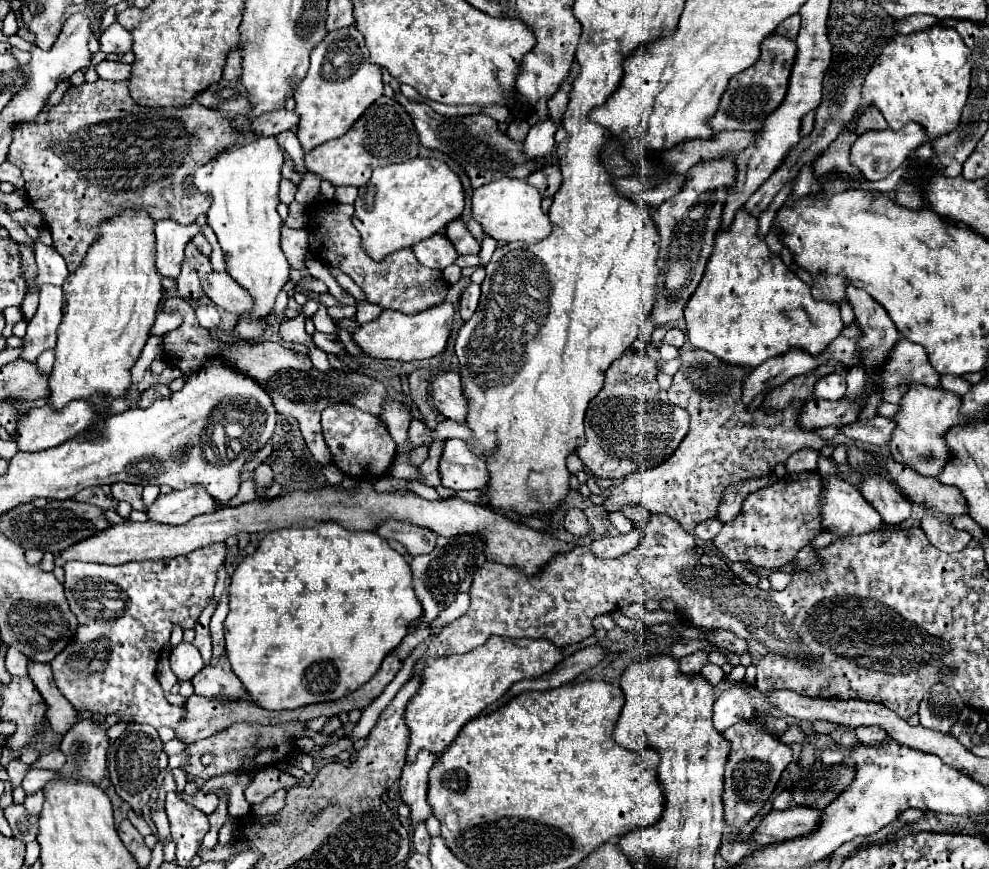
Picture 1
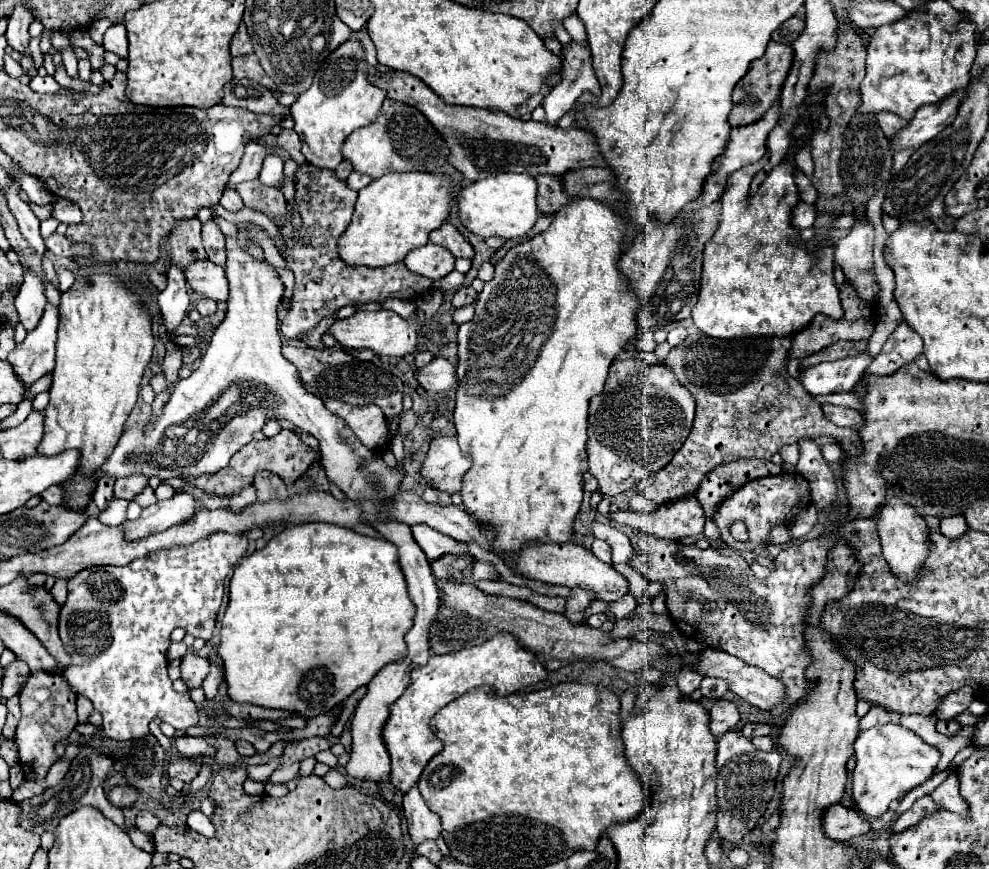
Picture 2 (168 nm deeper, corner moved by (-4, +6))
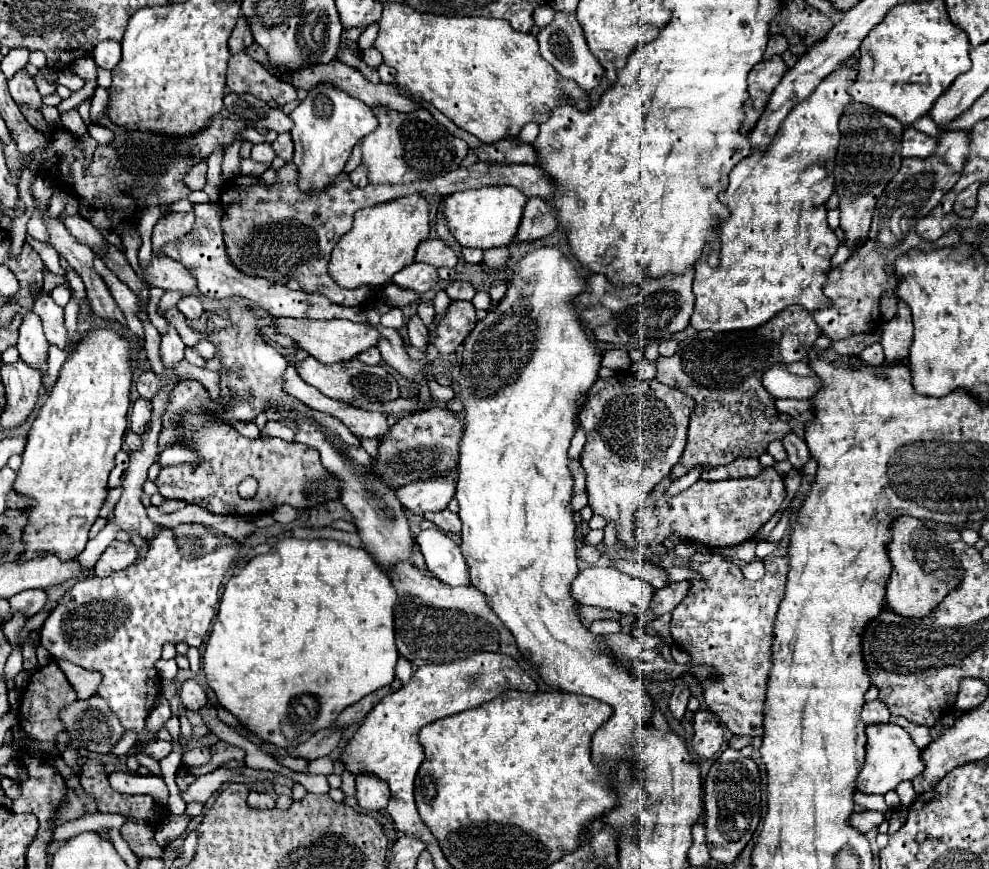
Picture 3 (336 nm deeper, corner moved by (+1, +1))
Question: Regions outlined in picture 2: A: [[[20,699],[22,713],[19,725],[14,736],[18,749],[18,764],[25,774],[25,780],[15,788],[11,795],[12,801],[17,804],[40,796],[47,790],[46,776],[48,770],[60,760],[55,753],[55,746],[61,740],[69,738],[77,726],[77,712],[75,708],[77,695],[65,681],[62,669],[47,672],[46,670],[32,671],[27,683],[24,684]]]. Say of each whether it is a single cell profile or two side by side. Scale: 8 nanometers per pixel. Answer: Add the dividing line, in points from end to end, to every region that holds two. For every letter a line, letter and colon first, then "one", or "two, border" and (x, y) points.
A: one

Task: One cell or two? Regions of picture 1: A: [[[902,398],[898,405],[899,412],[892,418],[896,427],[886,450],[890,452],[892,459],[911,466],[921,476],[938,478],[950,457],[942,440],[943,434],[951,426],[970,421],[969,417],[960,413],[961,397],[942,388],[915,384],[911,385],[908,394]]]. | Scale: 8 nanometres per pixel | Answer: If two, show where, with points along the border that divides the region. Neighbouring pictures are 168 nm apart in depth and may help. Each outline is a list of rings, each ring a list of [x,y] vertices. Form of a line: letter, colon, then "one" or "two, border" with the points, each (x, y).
A: one

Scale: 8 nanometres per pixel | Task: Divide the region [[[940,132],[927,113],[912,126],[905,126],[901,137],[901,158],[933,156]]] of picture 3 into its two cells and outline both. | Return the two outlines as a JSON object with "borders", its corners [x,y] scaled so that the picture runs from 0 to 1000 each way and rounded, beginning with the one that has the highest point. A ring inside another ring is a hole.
{"borders":[[[[937,130],[934,135],[925,139],[922,146],[943,159],[947,159],[951,152],[951,148],[942,139],[940,132]]],[[[915,145],[911,158],[911,182],[943,180],[947,159],[939,158],[922,145]]]]}

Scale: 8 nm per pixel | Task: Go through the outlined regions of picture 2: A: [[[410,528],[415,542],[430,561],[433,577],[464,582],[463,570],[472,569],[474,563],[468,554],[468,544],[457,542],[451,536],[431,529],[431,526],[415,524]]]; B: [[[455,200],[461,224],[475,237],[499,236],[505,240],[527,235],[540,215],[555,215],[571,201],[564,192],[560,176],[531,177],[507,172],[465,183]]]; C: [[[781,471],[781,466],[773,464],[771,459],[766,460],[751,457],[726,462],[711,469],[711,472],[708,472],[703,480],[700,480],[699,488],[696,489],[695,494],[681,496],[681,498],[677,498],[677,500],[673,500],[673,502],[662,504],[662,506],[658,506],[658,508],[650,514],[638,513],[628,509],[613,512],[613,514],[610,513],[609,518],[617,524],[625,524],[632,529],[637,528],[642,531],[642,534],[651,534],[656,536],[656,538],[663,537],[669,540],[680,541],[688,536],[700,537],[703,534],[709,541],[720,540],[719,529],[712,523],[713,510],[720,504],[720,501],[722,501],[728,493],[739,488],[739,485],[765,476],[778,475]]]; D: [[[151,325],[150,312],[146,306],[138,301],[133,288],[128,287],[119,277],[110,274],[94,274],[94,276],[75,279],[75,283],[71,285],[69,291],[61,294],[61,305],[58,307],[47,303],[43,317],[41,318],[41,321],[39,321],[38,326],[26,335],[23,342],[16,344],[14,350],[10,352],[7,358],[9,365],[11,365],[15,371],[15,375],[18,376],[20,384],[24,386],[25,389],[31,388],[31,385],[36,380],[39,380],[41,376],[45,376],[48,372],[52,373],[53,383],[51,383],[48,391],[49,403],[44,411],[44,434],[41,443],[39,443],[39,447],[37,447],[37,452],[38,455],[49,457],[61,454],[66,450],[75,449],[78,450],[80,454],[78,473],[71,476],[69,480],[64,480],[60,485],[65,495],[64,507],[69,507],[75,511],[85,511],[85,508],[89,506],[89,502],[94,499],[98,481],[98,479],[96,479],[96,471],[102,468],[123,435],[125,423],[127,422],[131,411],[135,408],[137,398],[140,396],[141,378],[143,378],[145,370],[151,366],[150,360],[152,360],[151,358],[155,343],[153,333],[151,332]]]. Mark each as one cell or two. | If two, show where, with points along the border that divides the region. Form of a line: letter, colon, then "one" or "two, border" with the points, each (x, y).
A: two, border (468, 556), (457, 558), (448, 554), (430, 561)
B: two, border (535, 177), (534, 180), (537, 187), (535, 202), (540, 214)
C: two, border (694, 494), (705, 516), (703, 533)
D: two, border (58, 307), (55, 362), (51, 370), (52, 372)

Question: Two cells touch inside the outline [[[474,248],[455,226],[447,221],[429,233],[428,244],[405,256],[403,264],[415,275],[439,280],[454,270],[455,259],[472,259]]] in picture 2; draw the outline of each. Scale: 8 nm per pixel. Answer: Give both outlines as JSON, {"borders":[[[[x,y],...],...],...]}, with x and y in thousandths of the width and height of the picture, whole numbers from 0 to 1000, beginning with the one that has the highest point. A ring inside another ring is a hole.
{"borders":[[[[452,254],[434,268],[433,280],[452,287],[459,297],[477,298],[479,295],[479,285],[476,281]]],[[[433,280],[414,290],[406,300],[413,312],[440,323],[459,311],[460,298],[452,287]]]]}

